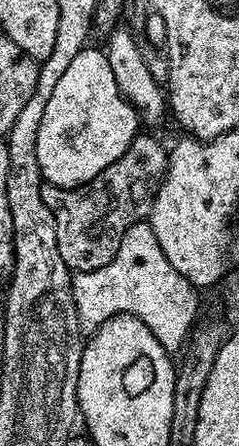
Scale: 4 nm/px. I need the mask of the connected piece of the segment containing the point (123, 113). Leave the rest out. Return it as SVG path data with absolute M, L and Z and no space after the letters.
M87 46L81 48L72 58L68 70L60 77L60 82L52 90L52 98L48 98L48 106L44 106L44 118L40 118L40 134L36 134L36 158L40 162L42 179L47 184L55 184L58 188L78 188L82 184L92 182L105 168L112 166L124 150L139 135L140 121L138 112L124 97L113 78L107 53L100 47Z

